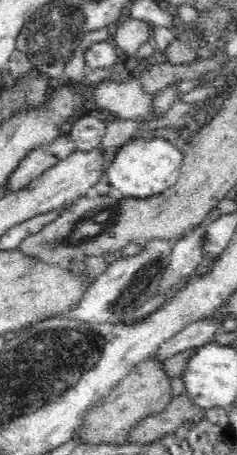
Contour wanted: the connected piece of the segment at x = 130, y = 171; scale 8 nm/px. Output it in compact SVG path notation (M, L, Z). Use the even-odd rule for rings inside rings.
M159 137L134 138L122 145L107 168L108 182L118 196L143 199L170 188L181 174L183 150Z

